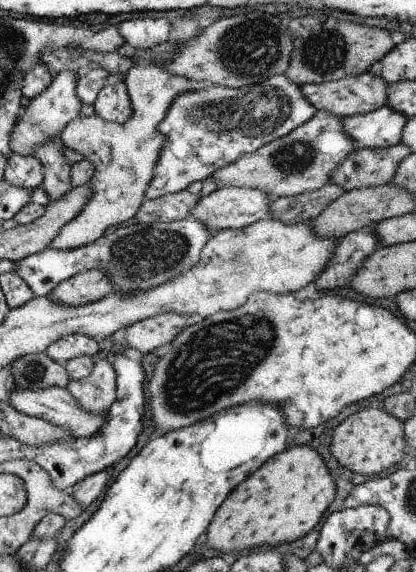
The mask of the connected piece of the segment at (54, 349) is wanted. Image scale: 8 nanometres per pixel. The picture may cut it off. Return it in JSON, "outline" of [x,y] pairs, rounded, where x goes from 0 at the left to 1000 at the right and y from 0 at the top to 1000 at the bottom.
{"outline":[[[168,584],[135,594],[132,600],[113,610],[111,619],[132,633],[154,636],[185,624],[226,624],[236,614],[240,614],[240,607],[236,607],[231,593],[214,591],[197,584]]]}

